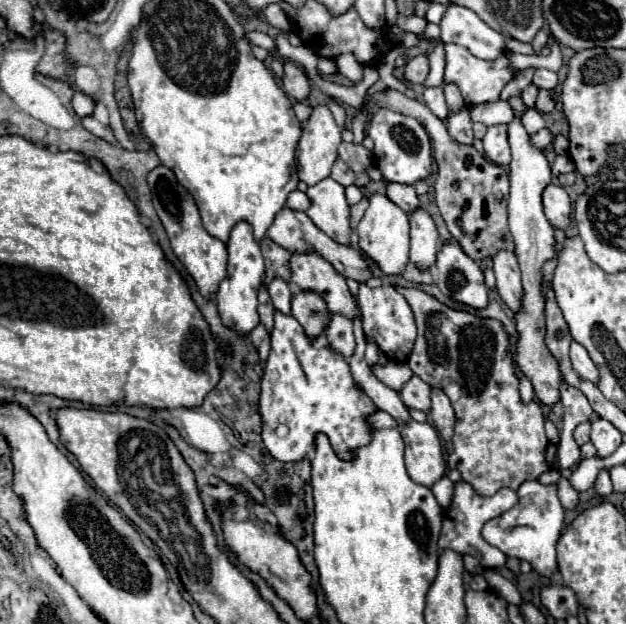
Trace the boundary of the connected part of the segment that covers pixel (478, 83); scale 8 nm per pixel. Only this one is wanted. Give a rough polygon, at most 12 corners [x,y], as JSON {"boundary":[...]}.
{"boundary":[[445,45],[445,83],[467,105],[497,101],[515,77],[507,53],[475,59],[467,47]]}

